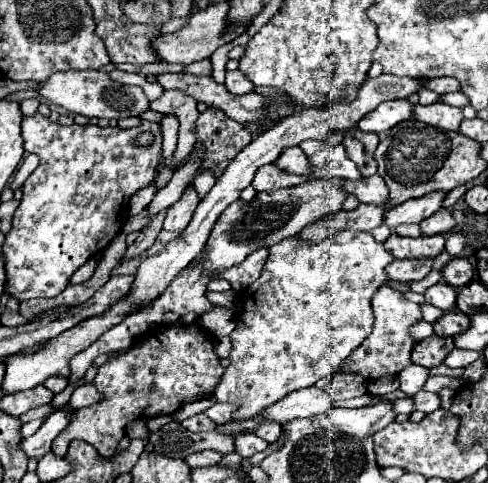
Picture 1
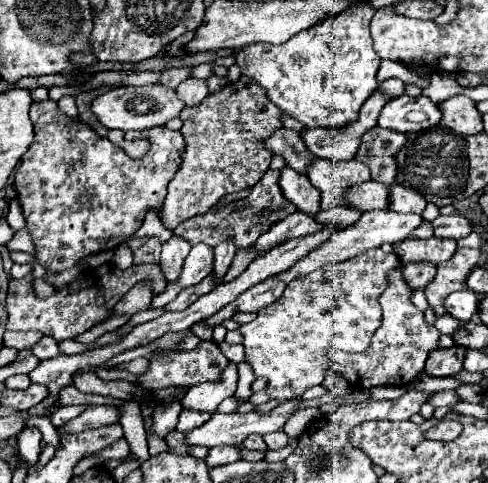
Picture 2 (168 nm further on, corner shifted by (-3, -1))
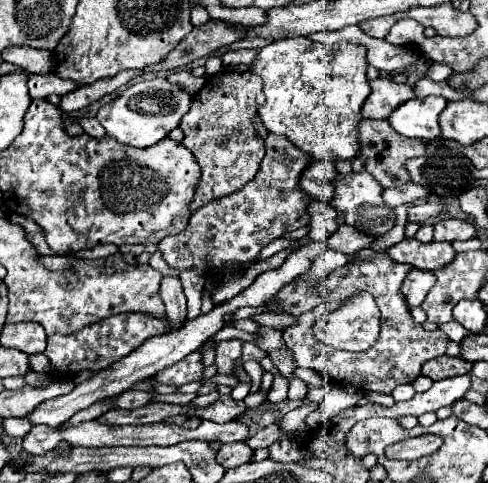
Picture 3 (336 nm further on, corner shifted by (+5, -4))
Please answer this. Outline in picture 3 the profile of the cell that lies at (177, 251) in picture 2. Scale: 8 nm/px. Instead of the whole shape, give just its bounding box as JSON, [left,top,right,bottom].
[160,276,186,326]

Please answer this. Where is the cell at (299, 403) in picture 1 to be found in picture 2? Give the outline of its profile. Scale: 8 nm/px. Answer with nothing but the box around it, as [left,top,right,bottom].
[186,399,300,445]

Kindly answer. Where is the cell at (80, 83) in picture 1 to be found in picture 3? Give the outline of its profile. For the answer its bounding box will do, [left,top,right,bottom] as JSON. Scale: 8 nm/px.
[96,78,190,148]

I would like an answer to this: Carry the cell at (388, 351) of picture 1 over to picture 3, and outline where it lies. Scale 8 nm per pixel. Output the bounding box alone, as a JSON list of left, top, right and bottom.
[284,252,446,394]

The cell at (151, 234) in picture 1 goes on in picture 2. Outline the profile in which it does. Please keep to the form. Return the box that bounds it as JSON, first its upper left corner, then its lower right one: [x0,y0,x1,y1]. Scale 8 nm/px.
[160,75,282,231]

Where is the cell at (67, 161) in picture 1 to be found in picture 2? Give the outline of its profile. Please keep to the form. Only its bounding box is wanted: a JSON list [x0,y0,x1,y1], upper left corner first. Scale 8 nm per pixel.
[14,99,186,271]

